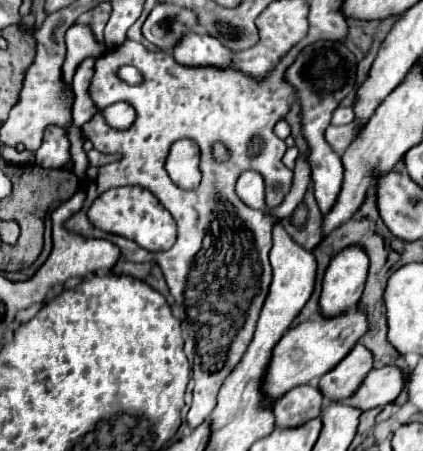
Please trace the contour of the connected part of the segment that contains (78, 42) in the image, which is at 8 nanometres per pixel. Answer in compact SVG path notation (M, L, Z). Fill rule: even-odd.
M72 25L66 31L66 61L62 65L62 77L66 85L72 85L72 77L74 71L78 67L78 63L86 57L100 57L106 51L106 45L96 41L90 27L86 25Z

